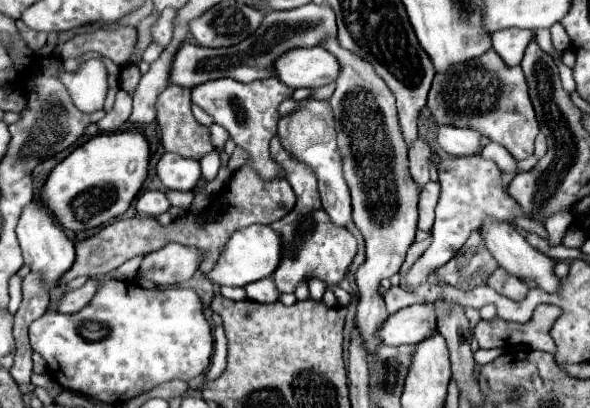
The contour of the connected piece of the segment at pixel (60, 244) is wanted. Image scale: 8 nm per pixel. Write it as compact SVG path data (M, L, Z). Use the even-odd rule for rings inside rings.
M30 203L22 211L22 217L18 221L16 233L18 233L20 247L22 247L24 265L28 265L32 273L38 273L42 277L42 283L48 289L58 287L60 277L68 269L72 269L72 263L76 261L74 243L64 235L64 229L56 223L56 219L50 215L50 211L42 203Z

